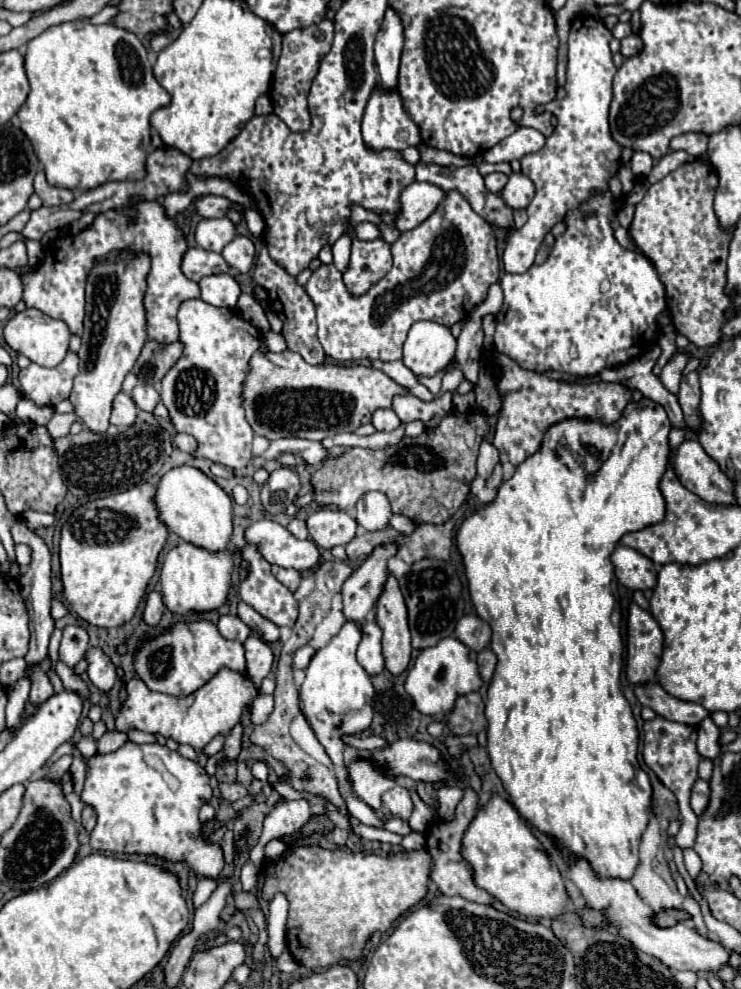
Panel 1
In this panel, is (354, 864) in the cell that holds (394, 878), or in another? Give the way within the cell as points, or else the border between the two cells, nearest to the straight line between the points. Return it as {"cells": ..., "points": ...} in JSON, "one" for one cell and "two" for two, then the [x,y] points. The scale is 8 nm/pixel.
{"cells":"one","points":[[391,878]]}

